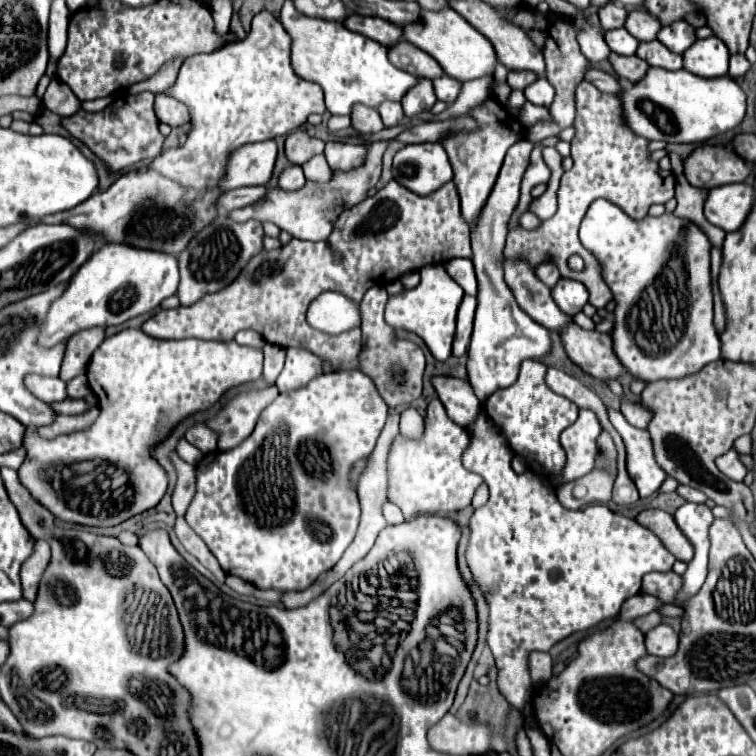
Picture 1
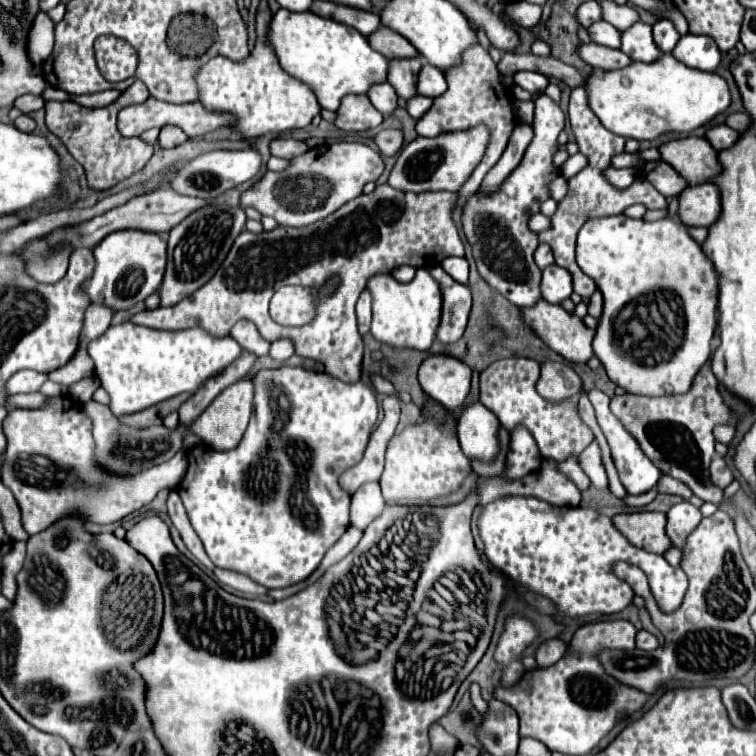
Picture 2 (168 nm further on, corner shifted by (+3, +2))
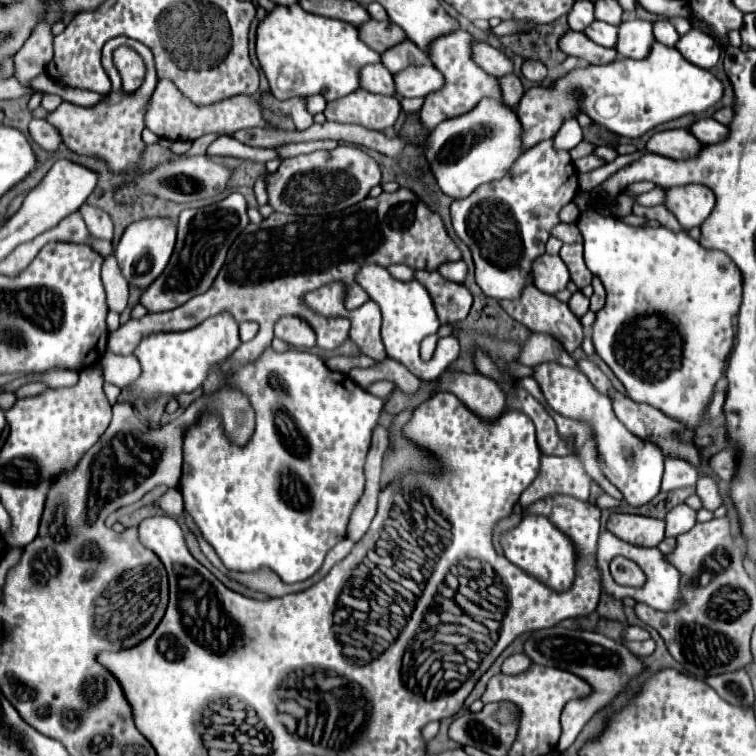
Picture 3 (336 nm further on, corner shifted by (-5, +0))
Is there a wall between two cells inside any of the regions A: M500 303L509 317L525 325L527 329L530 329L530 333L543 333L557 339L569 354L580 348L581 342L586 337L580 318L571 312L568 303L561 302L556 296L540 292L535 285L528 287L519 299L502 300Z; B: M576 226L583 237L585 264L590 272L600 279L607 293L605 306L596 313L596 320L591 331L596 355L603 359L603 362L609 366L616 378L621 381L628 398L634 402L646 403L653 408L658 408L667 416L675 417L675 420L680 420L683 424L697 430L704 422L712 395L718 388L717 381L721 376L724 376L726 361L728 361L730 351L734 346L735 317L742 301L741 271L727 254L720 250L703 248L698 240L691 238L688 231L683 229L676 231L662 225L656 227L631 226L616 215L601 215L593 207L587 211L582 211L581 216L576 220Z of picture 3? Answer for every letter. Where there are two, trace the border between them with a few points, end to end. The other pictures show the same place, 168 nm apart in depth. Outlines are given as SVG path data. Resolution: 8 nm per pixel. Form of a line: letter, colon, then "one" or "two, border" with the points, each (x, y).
A: one
B: one

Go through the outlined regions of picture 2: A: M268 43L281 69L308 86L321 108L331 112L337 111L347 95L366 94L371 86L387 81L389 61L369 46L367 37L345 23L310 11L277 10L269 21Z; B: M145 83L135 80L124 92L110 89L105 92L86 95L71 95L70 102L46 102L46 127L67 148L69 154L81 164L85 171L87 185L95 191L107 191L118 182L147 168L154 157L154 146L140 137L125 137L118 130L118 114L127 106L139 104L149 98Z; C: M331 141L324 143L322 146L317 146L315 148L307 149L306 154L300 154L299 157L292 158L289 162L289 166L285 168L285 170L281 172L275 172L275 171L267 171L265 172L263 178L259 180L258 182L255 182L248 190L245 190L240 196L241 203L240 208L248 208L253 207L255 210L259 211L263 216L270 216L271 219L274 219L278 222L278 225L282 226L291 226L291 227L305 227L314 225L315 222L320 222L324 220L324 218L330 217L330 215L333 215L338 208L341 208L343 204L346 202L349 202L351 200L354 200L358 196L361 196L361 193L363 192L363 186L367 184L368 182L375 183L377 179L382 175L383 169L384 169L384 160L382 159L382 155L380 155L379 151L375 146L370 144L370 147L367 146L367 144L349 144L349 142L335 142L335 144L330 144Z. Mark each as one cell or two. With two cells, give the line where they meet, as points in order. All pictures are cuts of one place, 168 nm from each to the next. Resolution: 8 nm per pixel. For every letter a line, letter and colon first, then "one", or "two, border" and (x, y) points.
A: one
B: two, border (121, 94), (111, 103), (97, 107), (86, 107), (71, 101)
C: one

